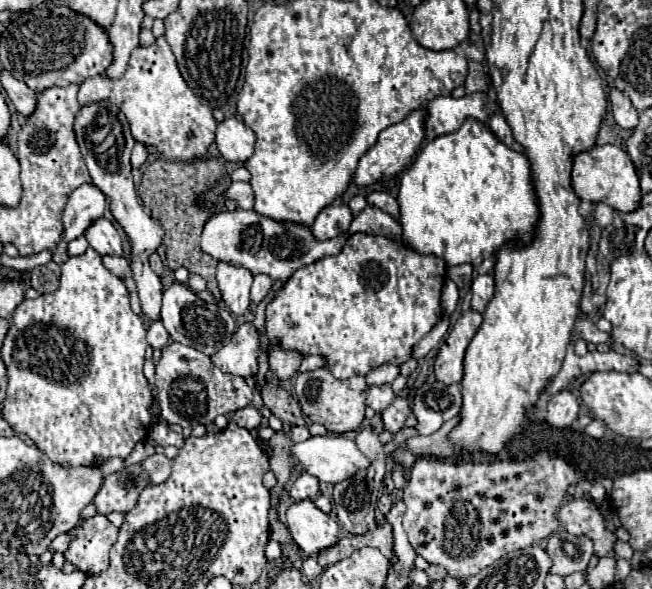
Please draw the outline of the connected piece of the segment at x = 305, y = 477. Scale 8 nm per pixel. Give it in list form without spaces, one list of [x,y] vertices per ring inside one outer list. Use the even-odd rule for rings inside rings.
[[[301,473],[299,479],[293,483],[293,487],[289,489],[289,495],[293,501],[313,499],[317,493],[319,493],[319,479],[309,473]]]

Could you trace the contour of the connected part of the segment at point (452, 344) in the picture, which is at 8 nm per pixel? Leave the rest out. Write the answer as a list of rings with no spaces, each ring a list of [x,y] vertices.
[[[469,311],[457,319],[453,325],[449,337],[441,345],[437,357],[435,357],[435,377],[443,385],[459,383],[463,379],[463,357],[467,351],[467,345],[471,343],[473,335],[481,327],[483,315],[477,311]]]

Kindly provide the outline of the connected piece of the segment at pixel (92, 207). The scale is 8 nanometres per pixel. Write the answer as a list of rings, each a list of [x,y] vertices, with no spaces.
[[[85,183],[81,187],[77,187],[65,207],[63,213],[63,225],[65,225],[65,233],[63,233],[63,241],[59,243],[59,247],[53,251],[53,261],[55,263],[65,263],[67,261],[67,243],[71,239],[77,239],[79,235],[85,233],[85,229],[91,225],[93,219],[103,217],[105,213],[105,195],[101,193],[101,189],[97,189],[97,185],[93,183]]]

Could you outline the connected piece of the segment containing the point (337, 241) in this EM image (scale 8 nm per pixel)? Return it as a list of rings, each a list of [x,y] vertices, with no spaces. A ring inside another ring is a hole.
[[[223,211],[205,223],[201,233],[201,249],[217,261],[243,267],[253,275],[265,273],[271,279],[285,283],[297,269],[327,255],[337,255],[343,249],[347,237],[349,233],[327,241],[317,241],[307,227],[297,223],[279,223],[255,211]]]

